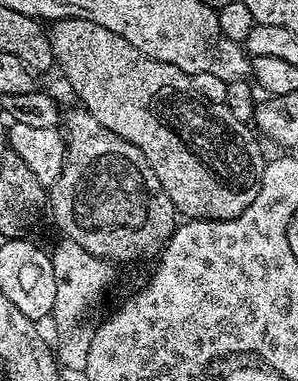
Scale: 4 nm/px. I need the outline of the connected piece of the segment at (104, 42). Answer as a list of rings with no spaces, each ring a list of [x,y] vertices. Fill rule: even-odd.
[[[66,17],[63,21],[50,22],[49,36],[51,54],[55,56],[57,69],[67,76],[72,91],[79,96],[78,104],[86,109],[89,115],[93,115],[93,119],[97,119],[97,123],[101,123],[101,127],[109,127],[109,131],[113,131],[113,135],[121,135],[121,139],[133,143],[133,147],[137,147],[137,151],[141,151],[141,155],[145,155],[149,167],[153,167],[153,175],[157,175],[161,187],[165,187],[165,195],[169,195],[169,199],[174,203],[176,214],[196,221],[224,221],[241,215],[241,211],[245,211],[245,207],[249,207],[249,203],[253,203],[253,199],[257,199],[257,195],[261,191],[265,156],[263,157],[262,147],[255,142],[256,134],[253,132],[252,126],[248,122],[237,119],[227,105],[213,103],[201,96],[197,87],[193,87],[190,73],[181,71],[169,63],[161,63],[157,59],[137,51],[137,47],[133,47],[129,43],[129,39],[121,39],[121,35],[117,35],[117,31],[109,31],[109,27],[101,27],[84,17]]]

